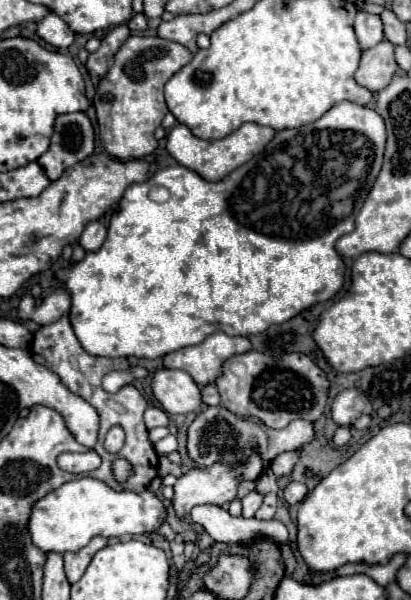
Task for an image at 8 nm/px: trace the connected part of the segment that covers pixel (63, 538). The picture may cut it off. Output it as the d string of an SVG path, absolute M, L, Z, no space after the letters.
M83 476L71 482L65 482L59 490L47 494L33 506L29 532L33 544L45 552L77 552L89 544L93 536L103 538L119 538L119 536L135 536L135 534L151 534L157 532L165 522L167 510L163 500L151 490L143 490L141 494L129 490L113 490L105 482Z

